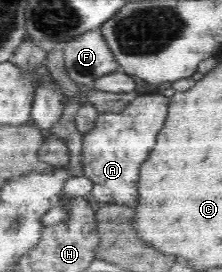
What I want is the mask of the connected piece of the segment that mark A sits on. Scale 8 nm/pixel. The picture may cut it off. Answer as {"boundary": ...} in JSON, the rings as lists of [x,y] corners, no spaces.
{"boundary":[[[158,91],[141,93],[121,112],[100,113],[95,125],[82,134],[82,175],[93,182],[93,188],[85,198],[94,212],[95,209],[99,209],[101,203],[117,203],[135,210],[139,203],[139,195],[137,195],[139,193],[139,188],[137,188],[139,169],[145,163],[151,149],[155,147],[157,135],[164,123],[163,119],[169,111],[169,104],[170,98],[159,94]]]}

